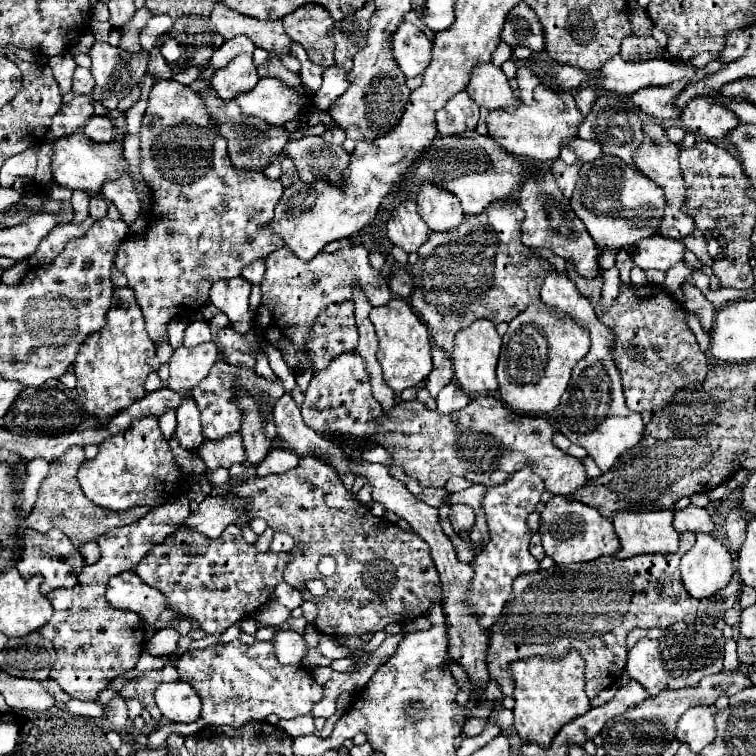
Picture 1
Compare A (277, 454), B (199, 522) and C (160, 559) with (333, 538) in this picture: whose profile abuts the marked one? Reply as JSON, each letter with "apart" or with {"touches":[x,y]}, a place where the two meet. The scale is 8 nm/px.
{"A":{"touches":[280,473]},"B":{"touches":[240,503]},"C":{"touches":[287,566]}}

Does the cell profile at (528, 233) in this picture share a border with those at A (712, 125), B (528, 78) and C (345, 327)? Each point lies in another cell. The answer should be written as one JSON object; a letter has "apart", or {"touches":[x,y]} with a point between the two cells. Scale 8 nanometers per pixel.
{"A":"apart","B":"apart","C":"apart"}

